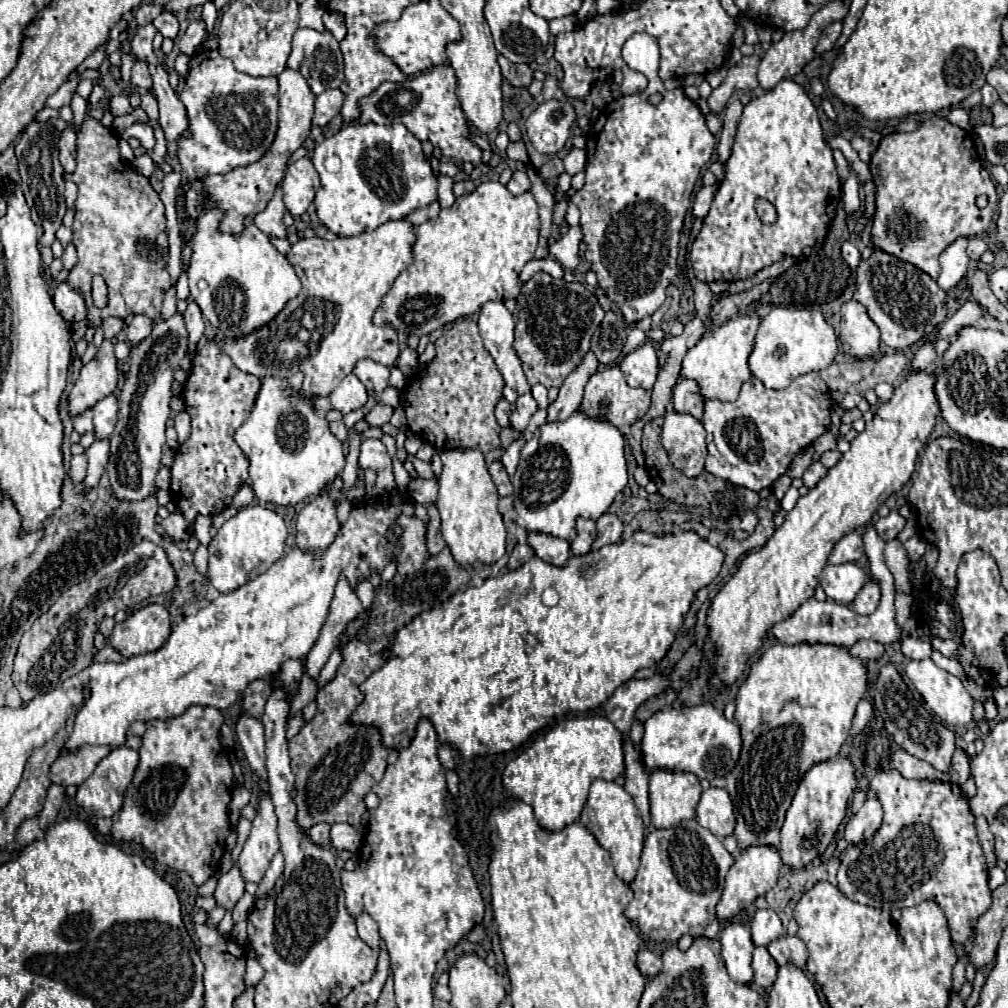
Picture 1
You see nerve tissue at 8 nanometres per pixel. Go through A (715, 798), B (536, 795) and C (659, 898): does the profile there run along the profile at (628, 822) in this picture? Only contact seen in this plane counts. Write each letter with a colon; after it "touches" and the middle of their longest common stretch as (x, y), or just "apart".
A: apart
B: touches (588, 792)
C: touches (640, 857)

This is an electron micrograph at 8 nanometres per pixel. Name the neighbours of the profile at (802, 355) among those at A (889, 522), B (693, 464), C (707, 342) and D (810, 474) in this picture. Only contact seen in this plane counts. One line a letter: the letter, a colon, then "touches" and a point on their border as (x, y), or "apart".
A: apart
B: apart
C: touches (752, 348)
D: apart

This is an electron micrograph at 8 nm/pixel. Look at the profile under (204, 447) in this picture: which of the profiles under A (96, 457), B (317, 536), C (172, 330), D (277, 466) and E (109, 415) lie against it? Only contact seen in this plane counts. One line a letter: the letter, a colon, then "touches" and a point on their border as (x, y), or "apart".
A: apart
B: apart
C: touches (191, 363)
D: touches (239, 426)
E: apart

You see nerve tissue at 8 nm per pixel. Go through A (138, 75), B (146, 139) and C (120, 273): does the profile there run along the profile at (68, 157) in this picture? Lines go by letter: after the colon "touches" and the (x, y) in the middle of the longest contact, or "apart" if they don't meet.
A: apart
B: apart
C: touches (76, 156)

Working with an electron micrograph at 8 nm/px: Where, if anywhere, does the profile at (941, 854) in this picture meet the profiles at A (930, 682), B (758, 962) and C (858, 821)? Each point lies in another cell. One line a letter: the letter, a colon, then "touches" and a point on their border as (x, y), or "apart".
A: apart
B: apart
C: touches (879, 825)

